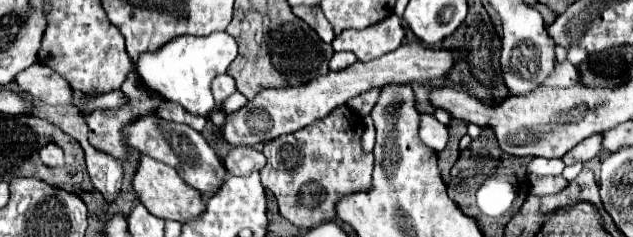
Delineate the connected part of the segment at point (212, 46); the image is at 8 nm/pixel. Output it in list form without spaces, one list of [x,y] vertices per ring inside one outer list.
[[[221,31],[211,33],[207,37],[191,37],[183,35],[167,45],[163,45],[155,53],[143,53],[137,61],[137,73],[139,77],[149,85],[149,89],[157,91],[165,99],[183,105],[189,113],[207,117],[215,109],[215,101],[211,95],[211,81],[225,73],[231,61],[237,57],[237,41]]]

